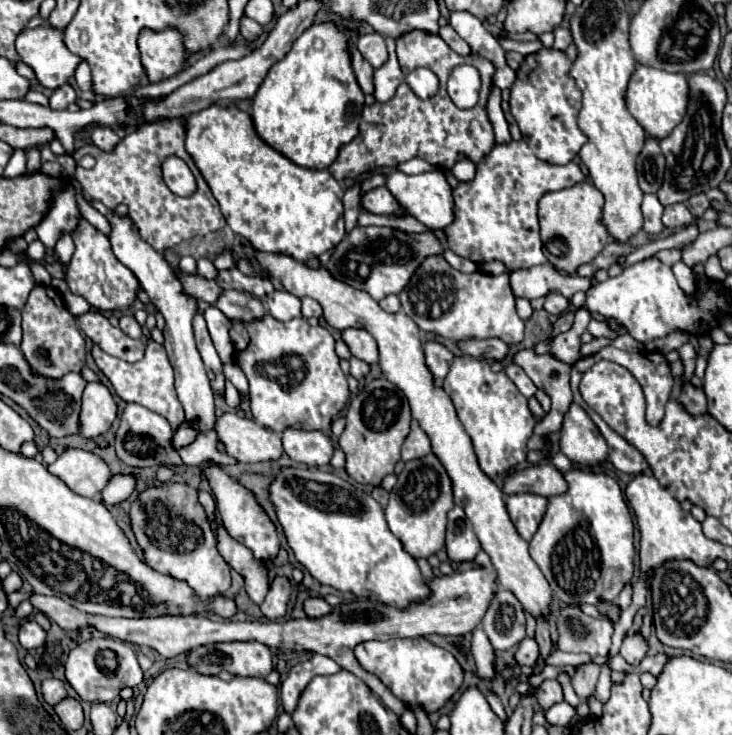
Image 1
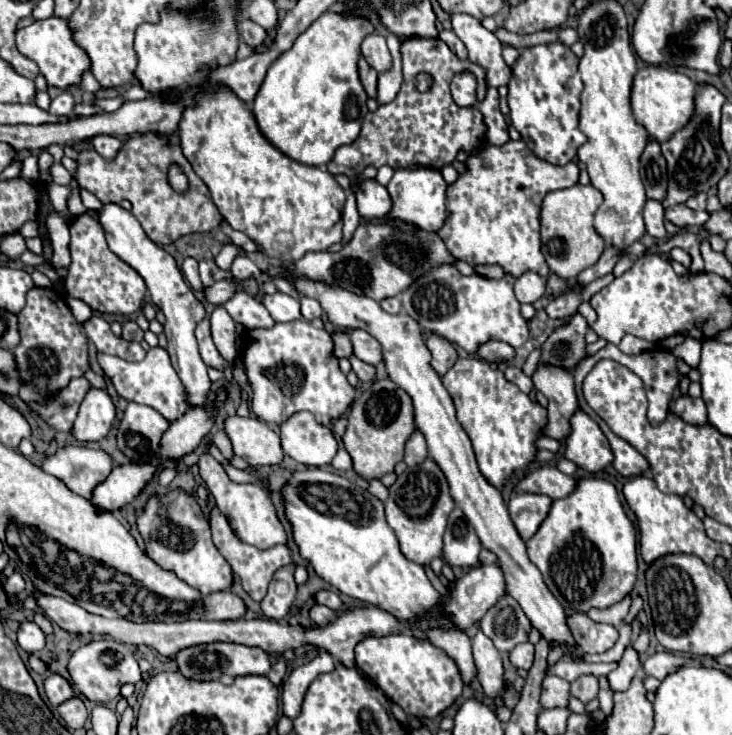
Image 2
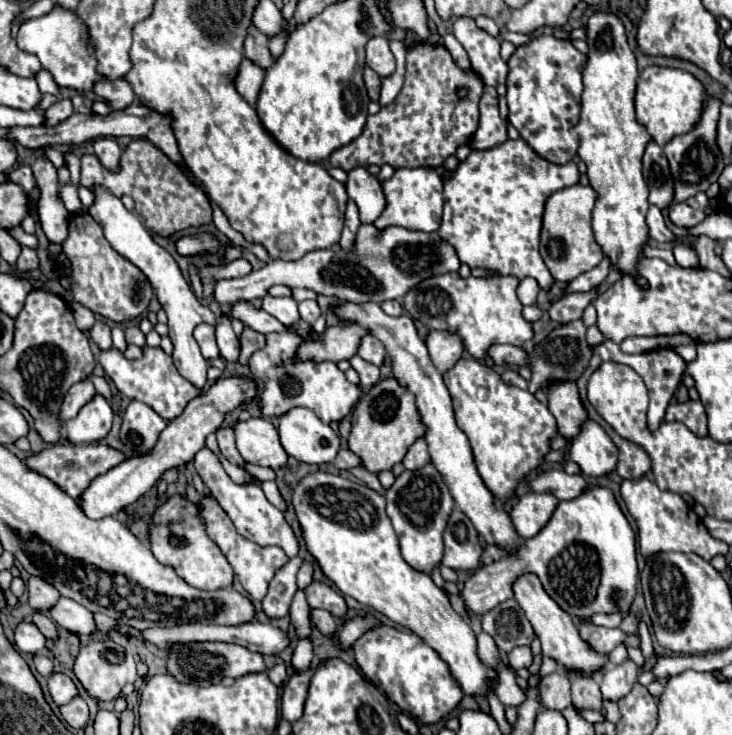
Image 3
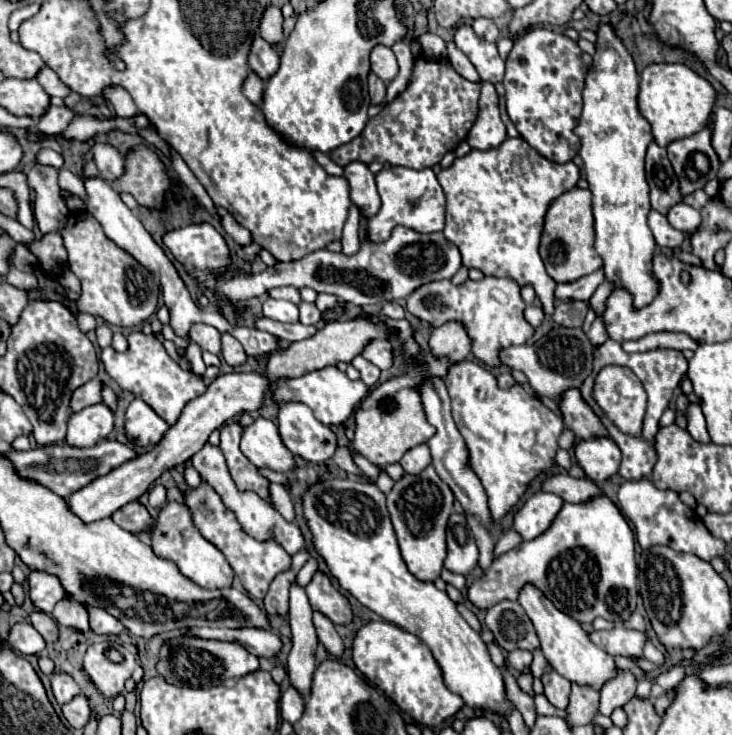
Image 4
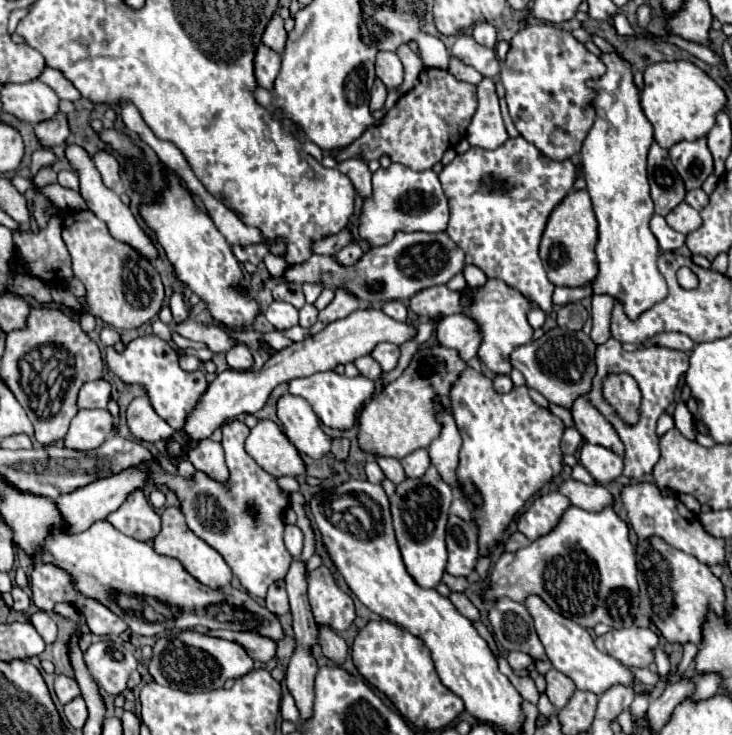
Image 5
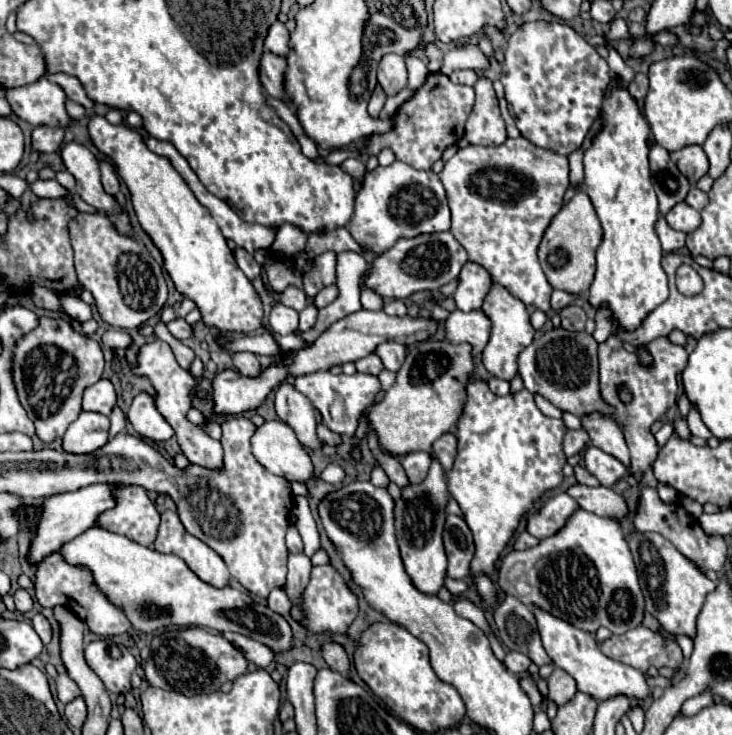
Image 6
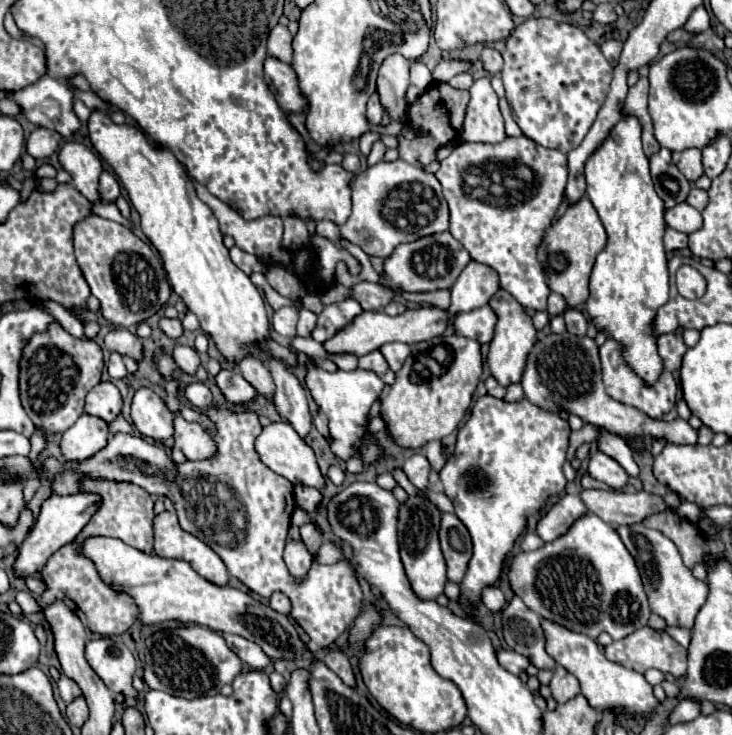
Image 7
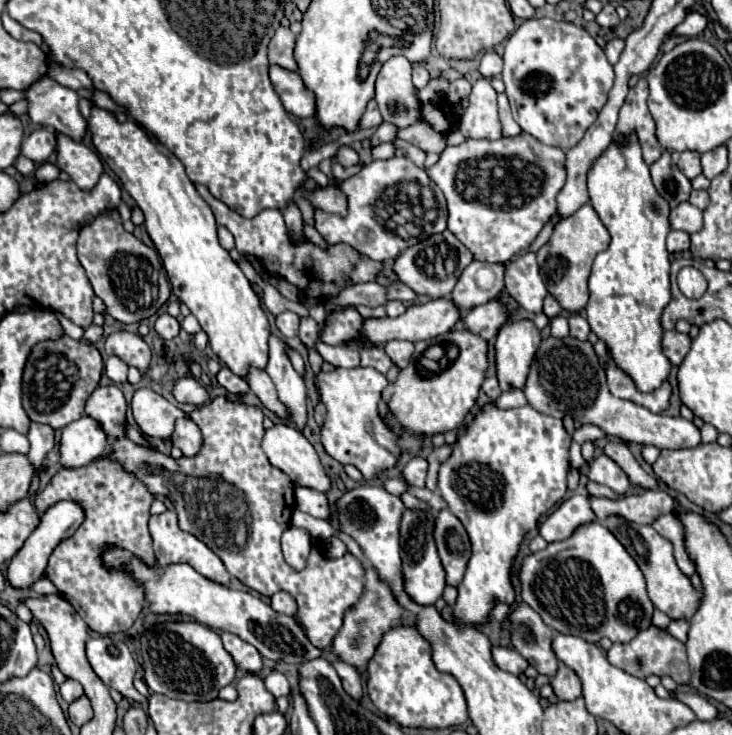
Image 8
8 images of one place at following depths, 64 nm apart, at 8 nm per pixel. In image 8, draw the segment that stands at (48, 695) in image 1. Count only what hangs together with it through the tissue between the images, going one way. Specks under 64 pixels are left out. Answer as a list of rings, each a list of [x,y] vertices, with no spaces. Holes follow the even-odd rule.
[[[66,680],[66,682],[60,686],[60,694],[62,694],[62,698],[70,704],[70,702],[74,702],[76,698],[80,698],[80,696],[84,694],[84,688],[82,688],[82,684],[76,682],[76,680]]]

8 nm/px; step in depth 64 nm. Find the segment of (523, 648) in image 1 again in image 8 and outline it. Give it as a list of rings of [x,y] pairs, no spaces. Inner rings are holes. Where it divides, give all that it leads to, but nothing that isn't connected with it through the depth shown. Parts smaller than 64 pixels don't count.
[[[502,646],[492,648],[492,658],[500,670],[510,672],[514,676],[522,674],[528,668],[528,662],[520,656],[520,652],[516,652],[512,648],[502,648]]]

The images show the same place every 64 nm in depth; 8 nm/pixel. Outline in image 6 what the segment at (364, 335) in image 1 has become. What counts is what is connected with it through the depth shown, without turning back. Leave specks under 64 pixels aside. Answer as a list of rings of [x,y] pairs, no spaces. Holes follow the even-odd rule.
[[[386,342],[386,344],[380,344],[376,348],[376,354],[382,358],[384,368],[398,372],[398,368],[402,366],[402,362],[406,358],[406,346],[396,344],[396,342]]]

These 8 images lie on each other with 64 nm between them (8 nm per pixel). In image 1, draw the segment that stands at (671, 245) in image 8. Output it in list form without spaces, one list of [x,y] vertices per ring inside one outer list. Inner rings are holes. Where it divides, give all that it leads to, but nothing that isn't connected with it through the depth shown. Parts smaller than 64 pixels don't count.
[[[646,194],[644,202],[642,202],[642,214],[644,214],[644,230],[652,236],[660,234],[664,230],[662,224],[662,210],[664,206],[660,204],[660,200],[654,194]]]

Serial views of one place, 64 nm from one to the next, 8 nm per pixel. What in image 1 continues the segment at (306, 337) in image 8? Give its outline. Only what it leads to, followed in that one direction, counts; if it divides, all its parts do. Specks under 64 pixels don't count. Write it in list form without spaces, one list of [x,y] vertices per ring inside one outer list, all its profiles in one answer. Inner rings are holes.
[[[302,298],[302,316],[304,318],[312,318],[312,316],[320,318],[322,316],[320,304],[316,300],[312,300],[312,298]]]

